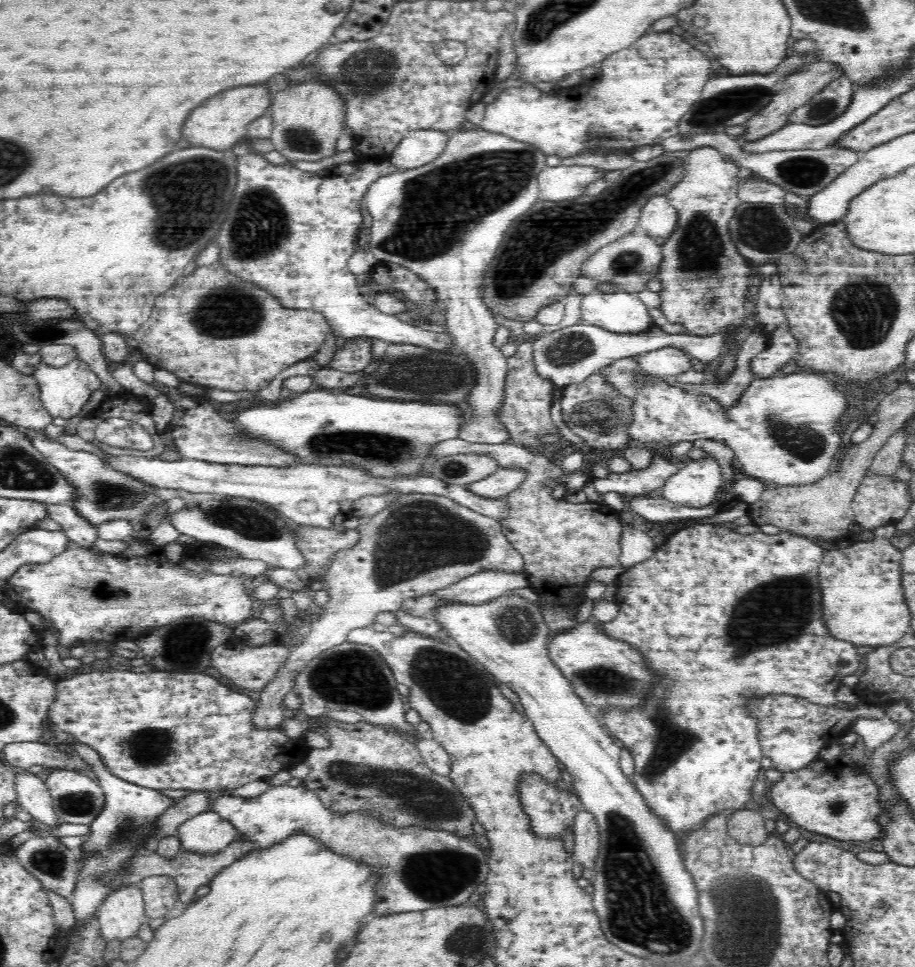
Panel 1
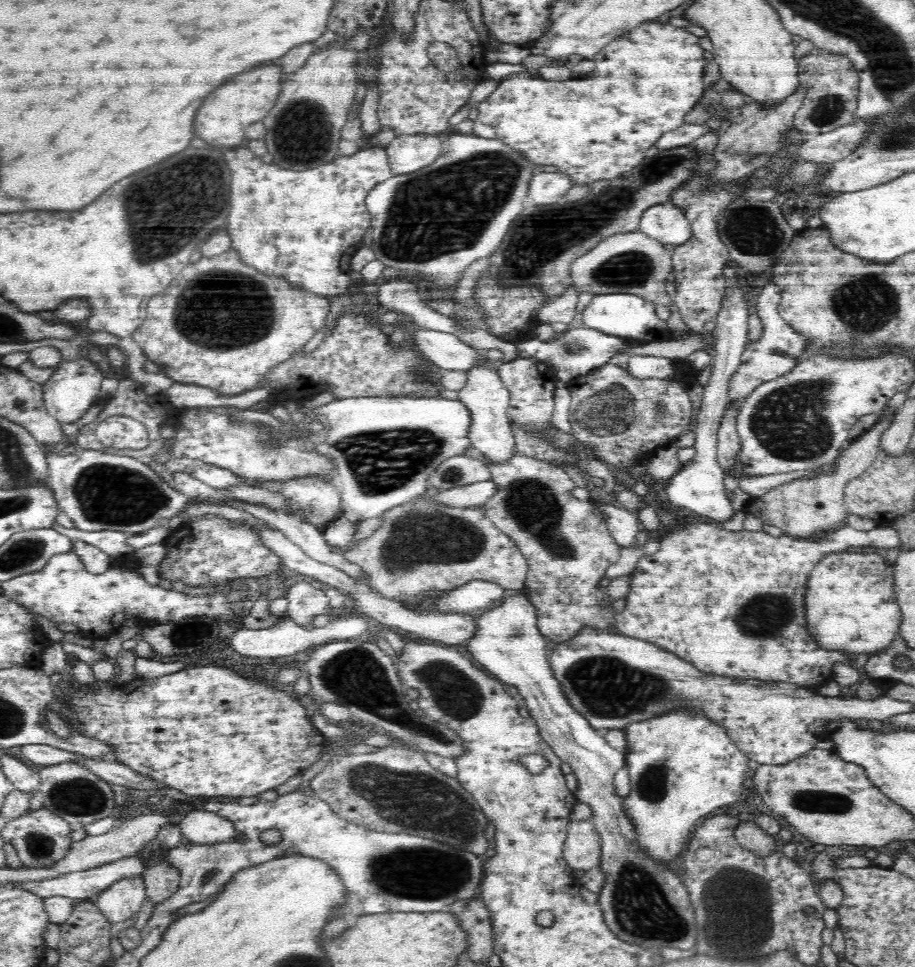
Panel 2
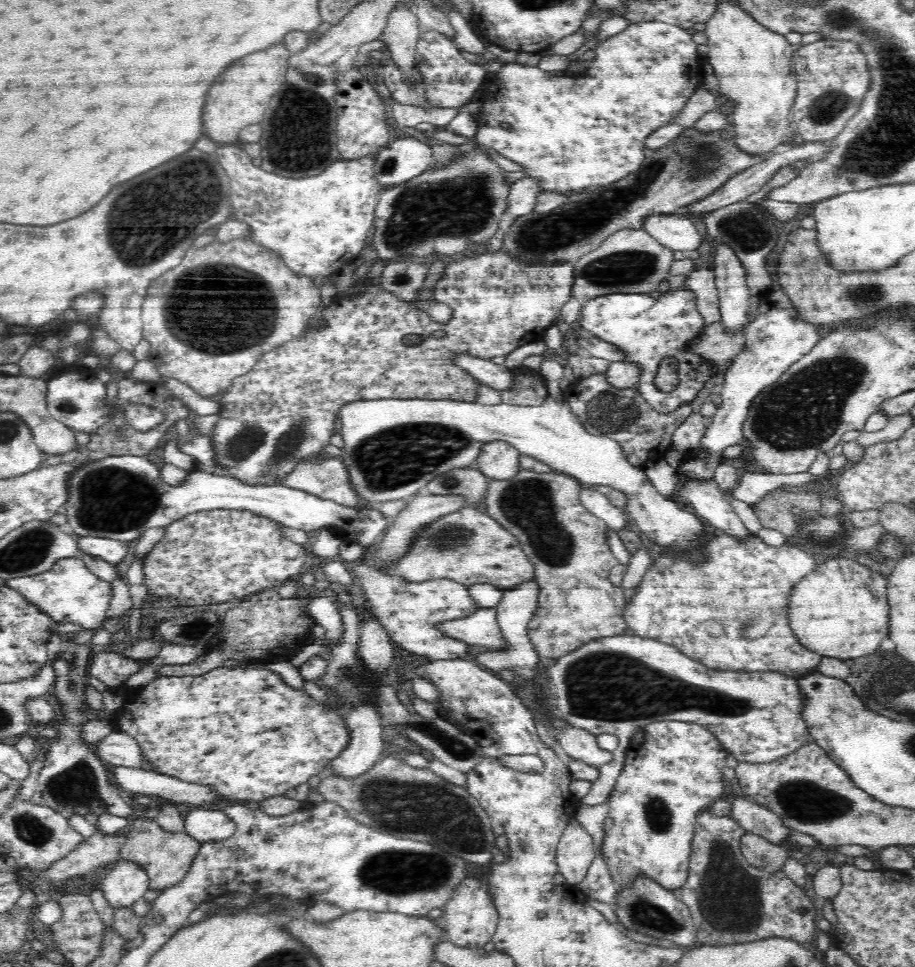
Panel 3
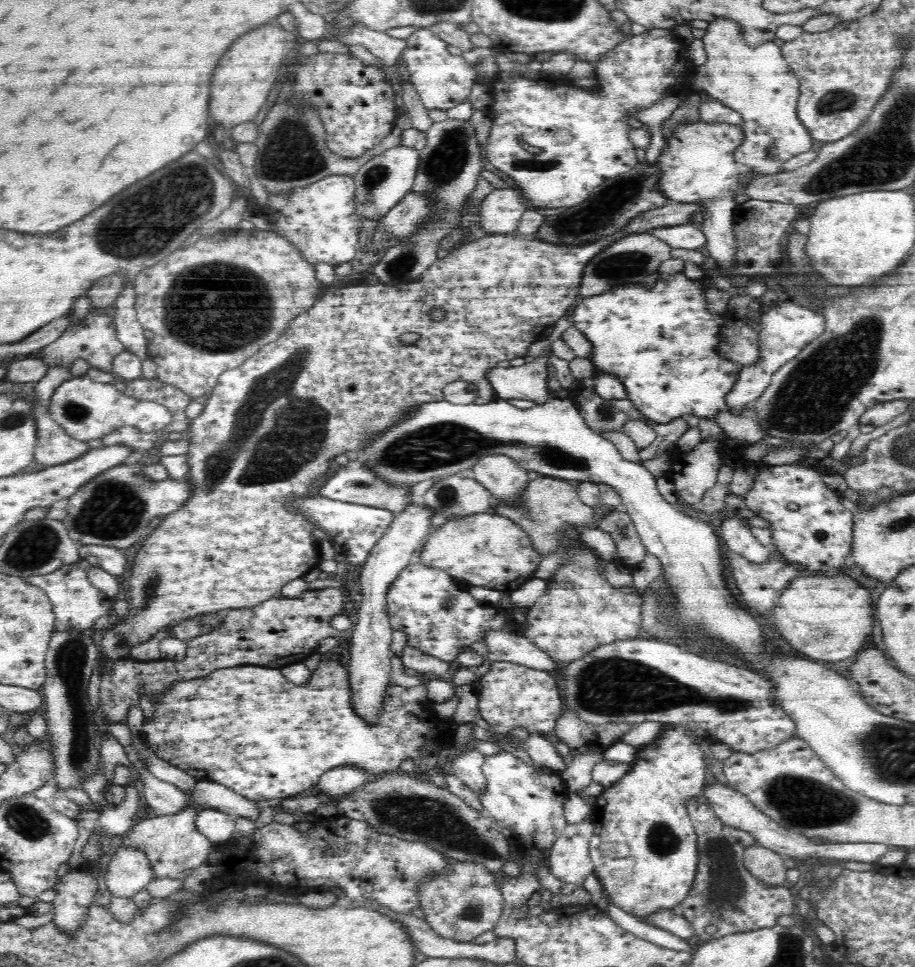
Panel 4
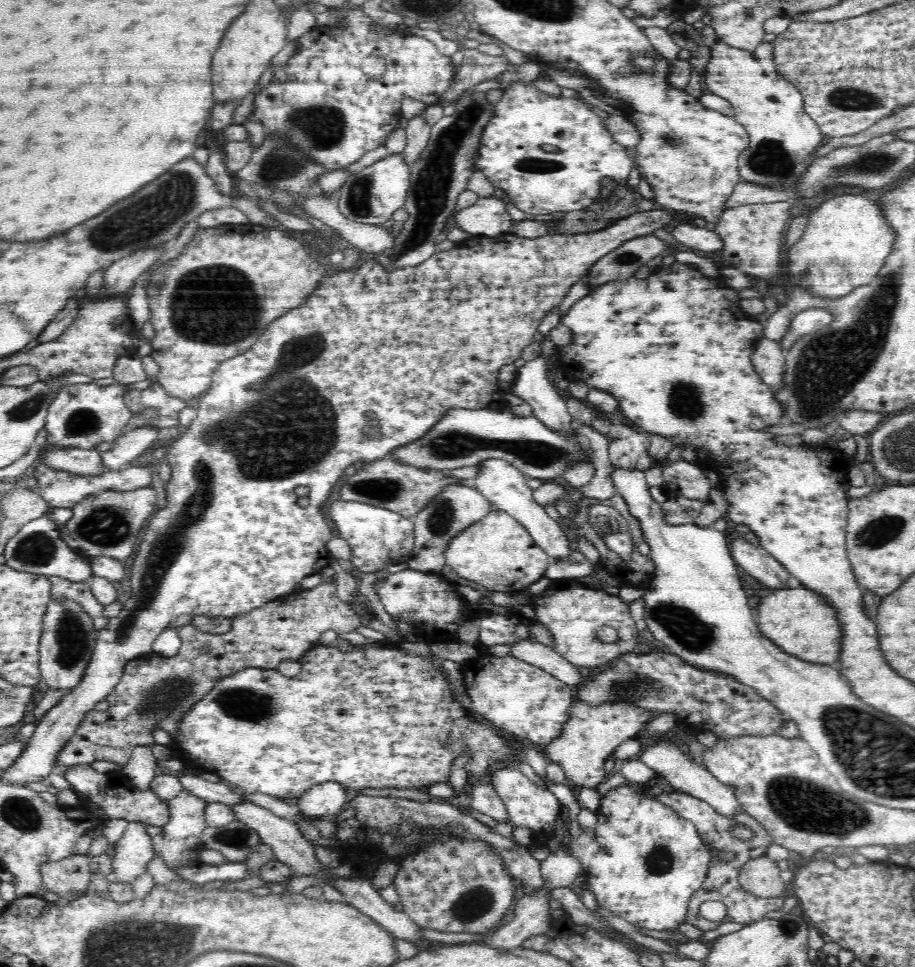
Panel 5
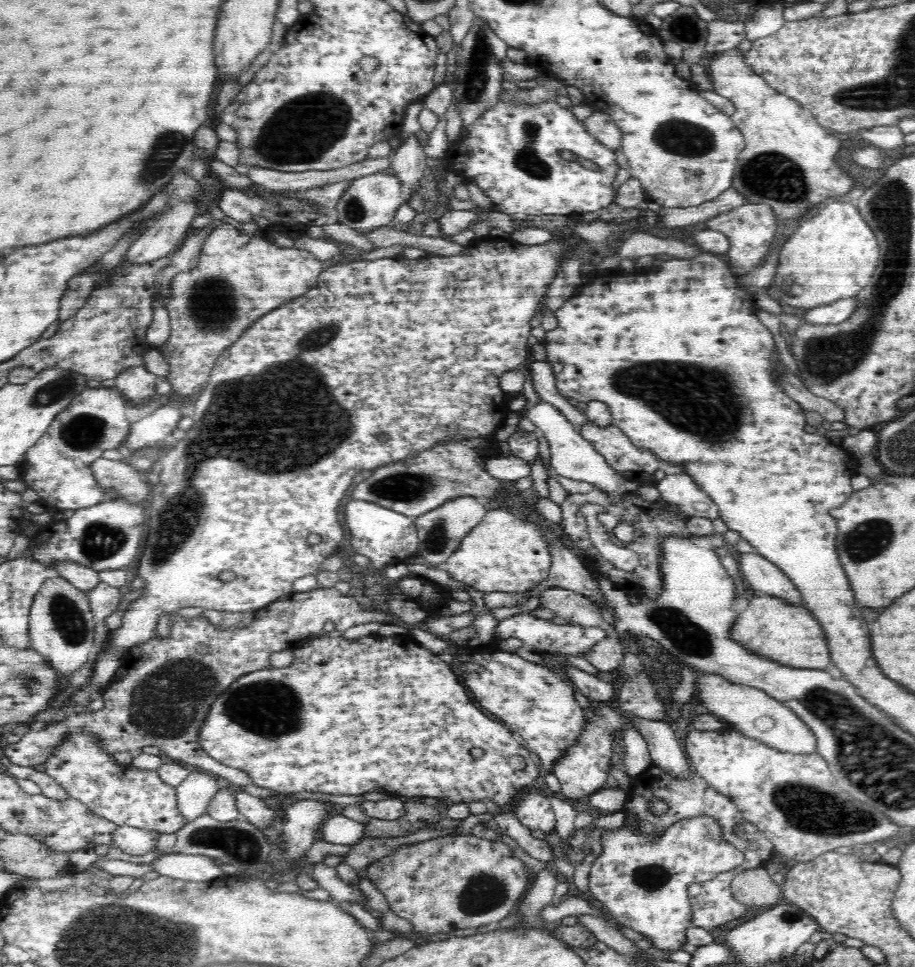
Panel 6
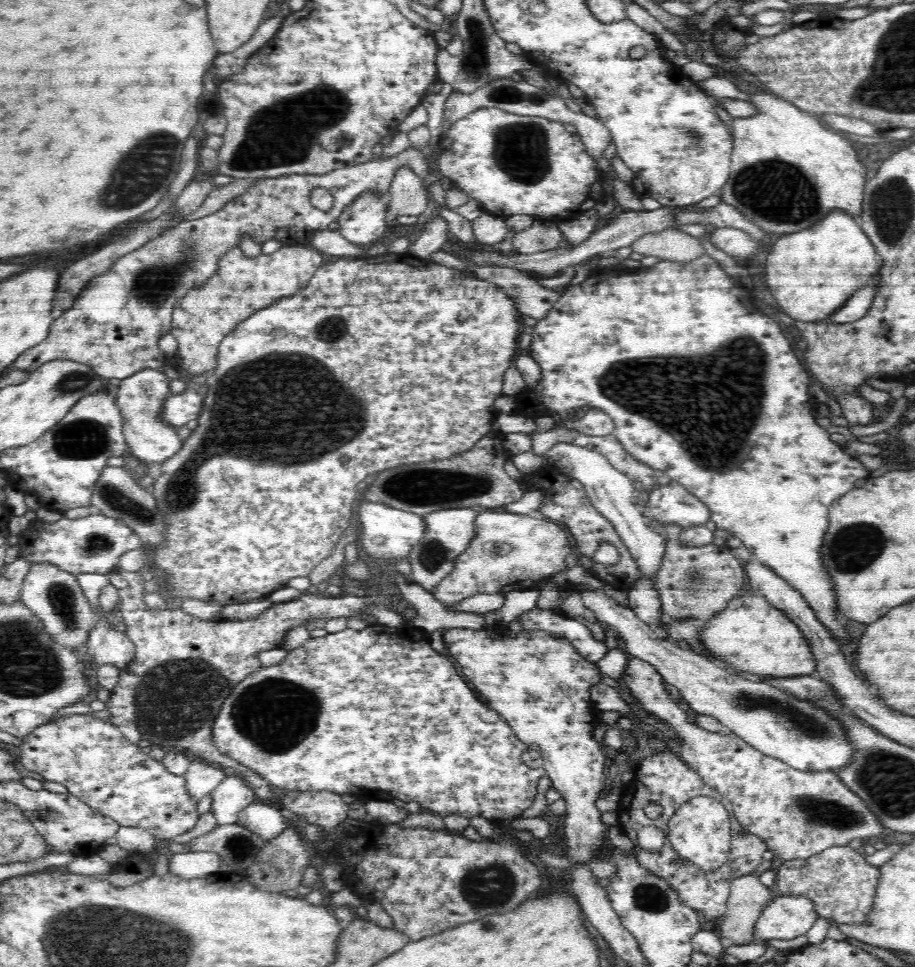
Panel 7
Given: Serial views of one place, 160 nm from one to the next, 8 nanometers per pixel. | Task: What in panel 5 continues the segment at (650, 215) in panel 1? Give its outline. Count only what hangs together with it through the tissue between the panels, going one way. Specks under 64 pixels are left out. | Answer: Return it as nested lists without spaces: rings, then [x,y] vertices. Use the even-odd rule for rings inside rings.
[[[698,222],[697,224],[680,224],[671,231],[672,236],[684,244],[687,249],[704,250],[714,252],[723,250],[723,240],[720,235],[707,225]]]

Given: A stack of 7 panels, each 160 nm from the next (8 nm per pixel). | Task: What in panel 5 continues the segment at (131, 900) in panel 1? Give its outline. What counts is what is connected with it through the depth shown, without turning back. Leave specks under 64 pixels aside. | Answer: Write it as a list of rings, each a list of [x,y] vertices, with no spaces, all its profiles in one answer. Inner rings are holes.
[[[138,745],[130,750],[128,762],[122,772],[129,786],[145,791],[156,776],[156,758],[149,746]],[[129,822],[114,850],[114,872],[108,875],[108,880],[113,883],[133,883],[147,872],[148,864],[155,856],[151,836],[146,825],[140,822]]]

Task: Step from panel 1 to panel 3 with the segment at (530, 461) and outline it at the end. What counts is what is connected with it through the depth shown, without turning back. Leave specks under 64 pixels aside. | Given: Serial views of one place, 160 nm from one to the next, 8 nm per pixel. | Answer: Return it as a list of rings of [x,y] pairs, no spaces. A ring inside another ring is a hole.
[[[520,468],[518,472],[509,479],[489,479],[488,488],[483,500],[484,504],[486,504],[488,516],[498,521],[498,524],[501,524],[510,534],[513,534],[515,538],[517,538],[517,542],[519,542],[519,546],[524,551],[524,554],[534,565],[535,571],[532,579],[536,581],[539,586],[538,608],[528,626],[528,639],[534,644],[536,651],[538,651],[538,656],[546,656],[546,658],[554,658],[555,660],[564,656],[567,652],[572,652],[576,650],[576,648],[580,648],[582,644],[586,644],[585,642],[609,636],[628,634],[626,621],[622,613],[624,612],[625,606],[630,602],[630,597],[627,594],[627,590],[622,587],[615,587],[608,579],[610,570],[618,564],[618,560],[612,555],[610,546],[606,544],[606,542],[608,542],[606,532],[608,532],[609,529],[607,524],[601,518],[590,513],[579,500],[581,490],[584,487],[584,484],[578,481],[578,479],[564,473],[558,473],[554,470],[550,472],[536,472],[534,470]]]

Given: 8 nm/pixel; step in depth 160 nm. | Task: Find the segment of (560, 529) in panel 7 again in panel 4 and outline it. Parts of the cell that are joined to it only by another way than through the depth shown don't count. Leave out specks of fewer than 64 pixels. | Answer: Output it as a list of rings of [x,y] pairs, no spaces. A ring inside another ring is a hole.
[[[480,513],[454,517],[435,528],[421,547],[417,562],[450,573],[474,586],[509,593],[533,577],[542,556],[517,524],[499,514]]]

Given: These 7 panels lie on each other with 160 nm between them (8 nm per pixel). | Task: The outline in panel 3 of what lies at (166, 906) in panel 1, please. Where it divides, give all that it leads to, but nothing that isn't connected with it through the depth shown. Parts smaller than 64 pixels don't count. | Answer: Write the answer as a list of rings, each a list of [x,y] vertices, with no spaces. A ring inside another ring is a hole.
[[[142,817],[134,822],[129,830],[126,843],[121,849],[121,859],[132,861],[140,866],[150,878],[149,888],[162,890],[178,884],[186,874],[192,860],[200,852],[202,844],[199,840],[192,838],[183,832],[166,832],[155,819]]]

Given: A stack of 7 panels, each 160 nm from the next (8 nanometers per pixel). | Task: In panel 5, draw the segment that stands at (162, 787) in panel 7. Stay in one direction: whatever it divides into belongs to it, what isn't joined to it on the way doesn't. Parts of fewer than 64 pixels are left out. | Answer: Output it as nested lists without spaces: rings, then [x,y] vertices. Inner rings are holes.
[[[74,764],[70,766],[64,777],[71,784],[71,789],[81,796],[85,805],[100,806],[110,819],[122,817],[128,822],[140,822],[160,827],[170,820],[168,800],[158,798],[150,789],[140,791],[129,786],[129,781],[124,777],[123,772],[100,774],[96,773],[90,764]]]

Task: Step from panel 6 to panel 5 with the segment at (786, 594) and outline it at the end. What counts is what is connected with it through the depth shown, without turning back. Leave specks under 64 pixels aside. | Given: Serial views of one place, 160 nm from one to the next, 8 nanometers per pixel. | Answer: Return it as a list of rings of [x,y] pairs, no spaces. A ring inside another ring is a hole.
[[[742,534],[730,542],[730,552],[752,578],[767,586],[768,590],[788,589],[795,584],[791,574],[762,545],[752,544]]]

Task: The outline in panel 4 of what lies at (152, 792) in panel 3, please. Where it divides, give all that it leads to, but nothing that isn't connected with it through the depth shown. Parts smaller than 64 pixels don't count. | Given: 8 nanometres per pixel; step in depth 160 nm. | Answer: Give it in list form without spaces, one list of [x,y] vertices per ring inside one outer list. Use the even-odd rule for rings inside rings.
[[[198,781],[191,793],[185,793],[190,804],[202,808],[214,808],[227,812],[232,817],[248,817],[256,821],[263,808],[258,806],[256,800],[248,800],[245,796],[234,792],[231,788],[214,781]]]

